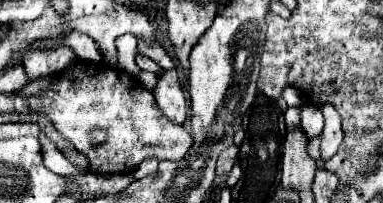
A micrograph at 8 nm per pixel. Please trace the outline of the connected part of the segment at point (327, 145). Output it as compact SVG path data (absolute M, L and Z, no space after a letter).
M325 104L321 106L321 112L325 116L325 128L321 134L321 156L323 160L329 160L343 142L343 132L341 132L341 120L333 106Z

